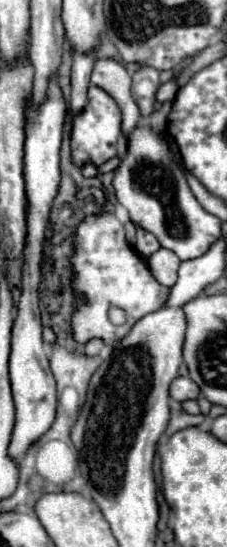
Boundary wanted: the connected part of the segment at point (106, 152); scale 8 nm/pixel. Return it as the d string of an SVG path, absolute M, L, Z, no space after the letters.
M89 87L89 105L73 119L71 133L71 151L73 161L81 167L83 161L91 161L95 165L103 165L107 159L117 155L117 141L121 137L121 113L115 101L99 87Z

